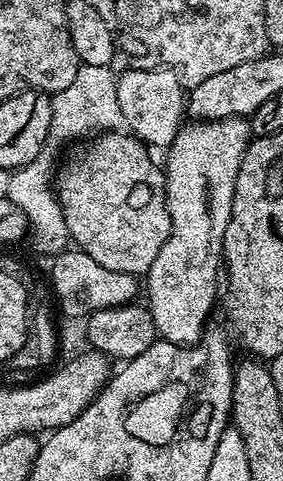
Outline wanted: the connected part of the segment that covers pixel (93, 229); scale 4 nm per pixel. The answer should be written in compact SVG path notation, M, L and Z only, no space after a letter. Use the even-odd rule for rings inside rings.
M123 129L106 130L96 134L91 144L83 151L83 159L67 163L58 168L54 180L54 192L58 196L60 209L68 225L70 242L78 245L97 265L117 273L129 273L136 277L146 276L147 271L161 253L161 245L171 232L169 209L167 208L167 176L164 168L151 160L144 140Z

